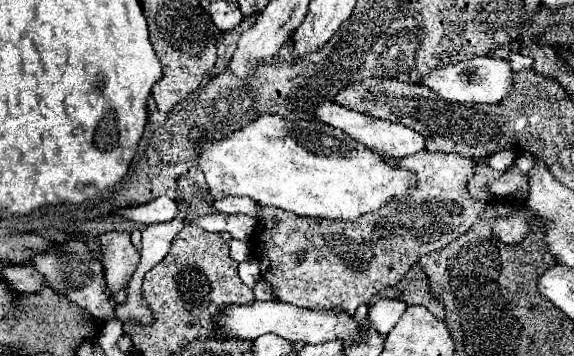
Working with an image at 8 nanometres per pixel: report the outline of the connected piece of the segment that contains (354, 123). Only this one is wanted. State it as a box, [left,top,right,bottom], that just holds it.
[314,103,424,159]

